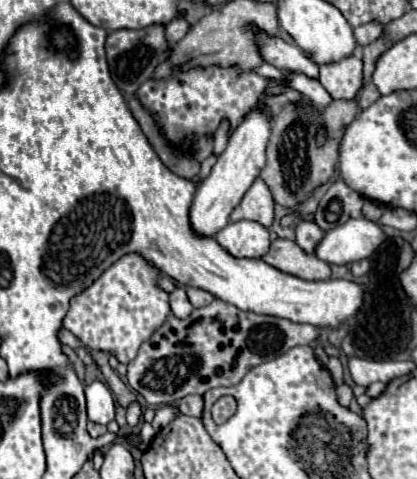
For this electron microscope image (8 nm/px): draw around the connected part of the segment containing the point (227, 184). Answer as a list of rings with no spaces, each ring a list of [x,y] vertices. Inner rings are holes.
[[[252,110],[242,124],[232,132],[228,138],[228,146],[214,164],[210,176],[202,180],[202,184],[196,190],[196,196],[190,206],[190,226],[198,236],[216,236],[230,218],[230,212],[240,204],[246,190],[252,186],[252,182],[258,178],[260,170],[266,162],[266,144],[270,136],[270,116],[264,110]]]

